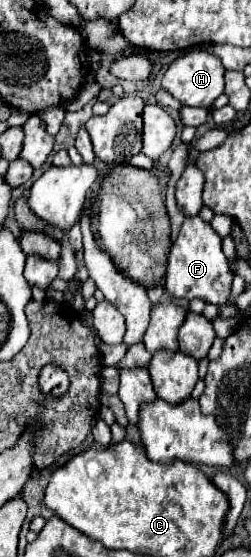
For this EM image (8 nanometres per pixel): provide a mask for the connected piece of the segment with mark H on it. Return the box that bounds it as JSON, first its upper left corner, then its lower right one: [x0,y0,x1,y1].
[162,49,226,109]

